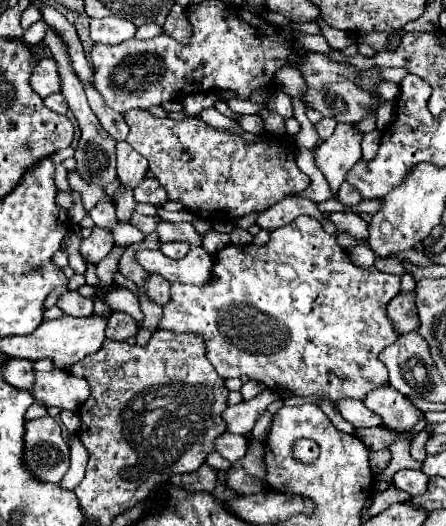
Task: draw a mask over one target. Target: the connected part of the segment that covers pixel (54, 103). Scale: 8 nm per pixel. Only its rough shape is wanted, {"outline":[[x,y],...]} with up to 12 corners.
{"outline":[[63,94],[45,98],[45,106],[57,114],[67,112]]}

